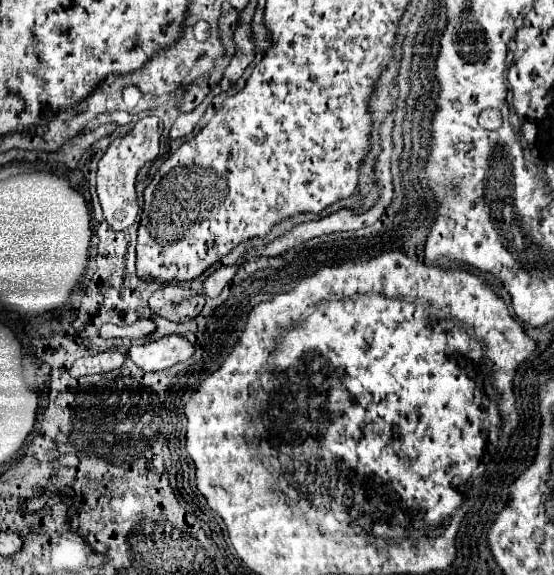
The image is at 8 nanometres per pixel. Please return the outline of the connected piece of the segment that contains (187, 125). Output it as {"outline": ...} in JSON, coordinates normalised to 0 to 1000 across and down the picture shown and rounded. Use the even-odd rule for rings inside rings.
{"outline":[[[356,186],[356,190],[348,190],[345,197],[323,200],[323,203],[319,203],[319,210],[312,214],[309,228],[305,228],[305,238],[309,238],[309,242],[338,238],[338,235],[348,228],[348,221],[356,217],[356,210],[363,207],[363,200],[366,200],[366,197],[370,197],[370,186]]]}

